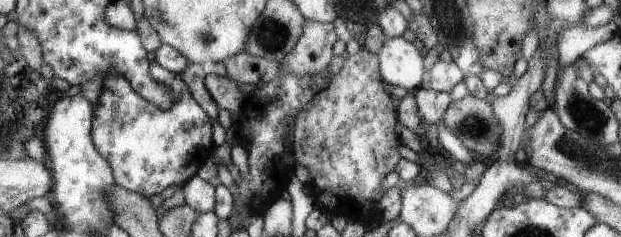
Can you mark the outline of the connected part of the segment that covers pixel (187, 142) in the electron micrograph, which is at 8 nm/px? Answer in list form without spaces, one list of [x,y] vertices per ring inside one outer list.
[[[156,62],[149,63],[149,71],[156,83],[162,83],[170,89],[170,93],[174,97],[172,99],[174,107],[164,111],[161,107],[146,101],[145,97],[138,95],[126,76],[110,73],[108,77],[103,79],[100,96],[93,104],[94,121],[92,127],[93,141],[97,145],[98,151],[101,152],[102,156],[105,156],[110,167],[113,168],[116,183],[128,191],[133,191],[147,198],[162,193],[170,185],[184,184],[188,179],[196,176],[214,151],[212,149],[214,143],[212,143],[212,125],[210,125],[209,114],[193,98],[193,94],[189,91],[189,87],[182,79],[181,74],[168,71]]]

